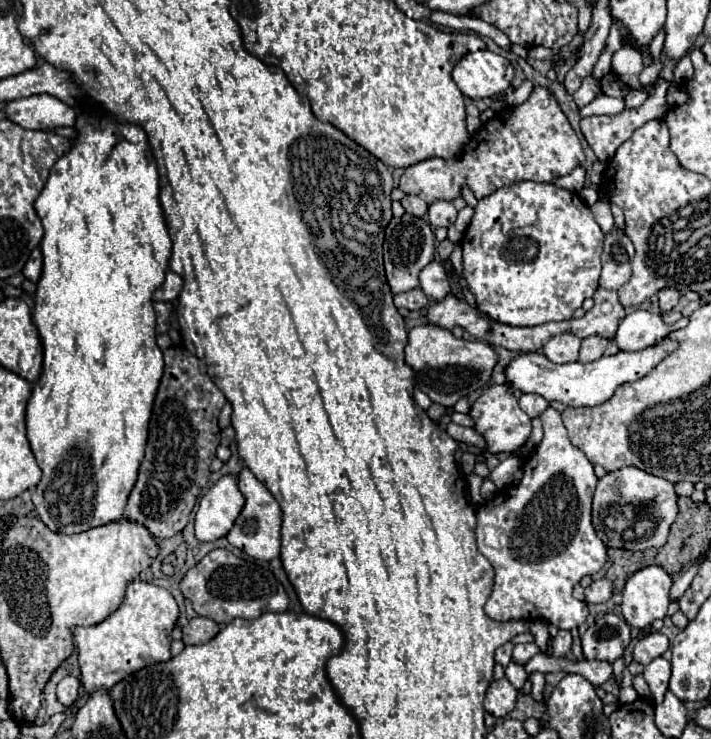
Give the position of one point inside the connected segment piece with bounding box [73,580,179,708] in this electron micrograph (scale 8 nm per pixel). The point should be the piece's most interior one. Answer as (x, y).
(138, 634)

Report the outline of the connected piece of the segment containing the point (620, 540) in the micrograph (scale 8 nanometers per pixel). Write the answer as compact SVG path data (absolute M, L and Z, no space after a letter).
M635 466L619 468L605 474L605 478L597 484L591 512L593 528L607 548L641 552L647 548L661 548L667 542L669 528L679 514L677 498L673 482L647 474Z

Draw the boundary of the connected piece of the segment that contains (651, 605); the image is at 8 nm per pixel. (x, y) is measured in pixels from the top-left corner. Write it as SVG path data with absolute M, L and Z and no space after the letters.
M647 566L635 572L621 592L621 614L633 628L645 628L657 618L667 616L671 576L659 566Z

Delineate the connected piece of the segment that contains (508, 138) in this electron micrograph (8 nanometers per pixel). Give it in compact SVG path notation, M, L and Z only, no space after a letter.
M537 86L523 104L495 112L495 116L469 138L457 160L448 163L442 158L429 158L417 162L403 172L399 188L405 194L415 194L431 204L435 200L461 198L461 190L469 186L475 198L481 200L501 186L521 180L555 182L557 178L571 174L573 168L583 162L583 146L557 98L549 88Z

